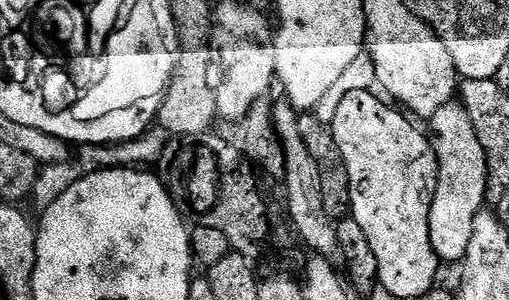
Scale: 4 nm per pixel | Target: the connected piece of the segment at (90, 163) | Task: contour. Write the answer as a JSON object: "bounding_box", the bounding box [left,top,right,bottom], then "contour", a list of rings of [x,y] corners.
{"bounding_box":[31,125,170,213],"contour":[[[154,125],[145,131],[139,137],[127,141],[126,143],[98,143],[96,145],[85,145],[80,148],[81,151],[73,158],[63,163],[51,163],[40,168],[37,180],[33,186],[31,203],[38,207],[38,212],[44,213],[75,181],[79,181],[88,175],[94,175],[97,171],[115,171],[118,169],[145,169],[153,163],[160,164],[165,150],[170,141],[170,134],[164,131],[159,125]]]}

